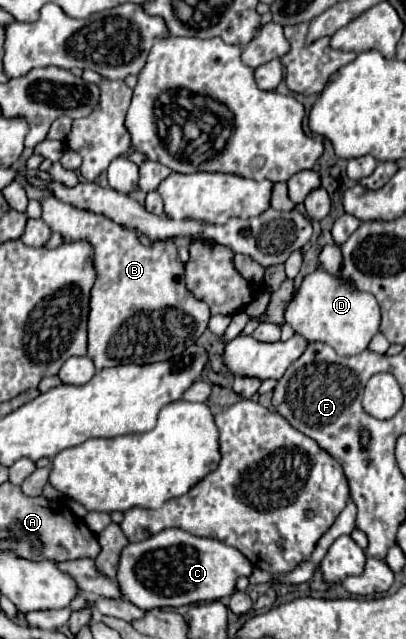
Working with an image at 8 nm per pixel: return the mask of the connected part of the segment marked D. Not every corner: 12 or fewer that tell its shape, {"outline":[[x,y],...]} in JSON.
{"outline":[[316,271],[286,323],[338,355],[368,349],[380,329],[374,295]]}

